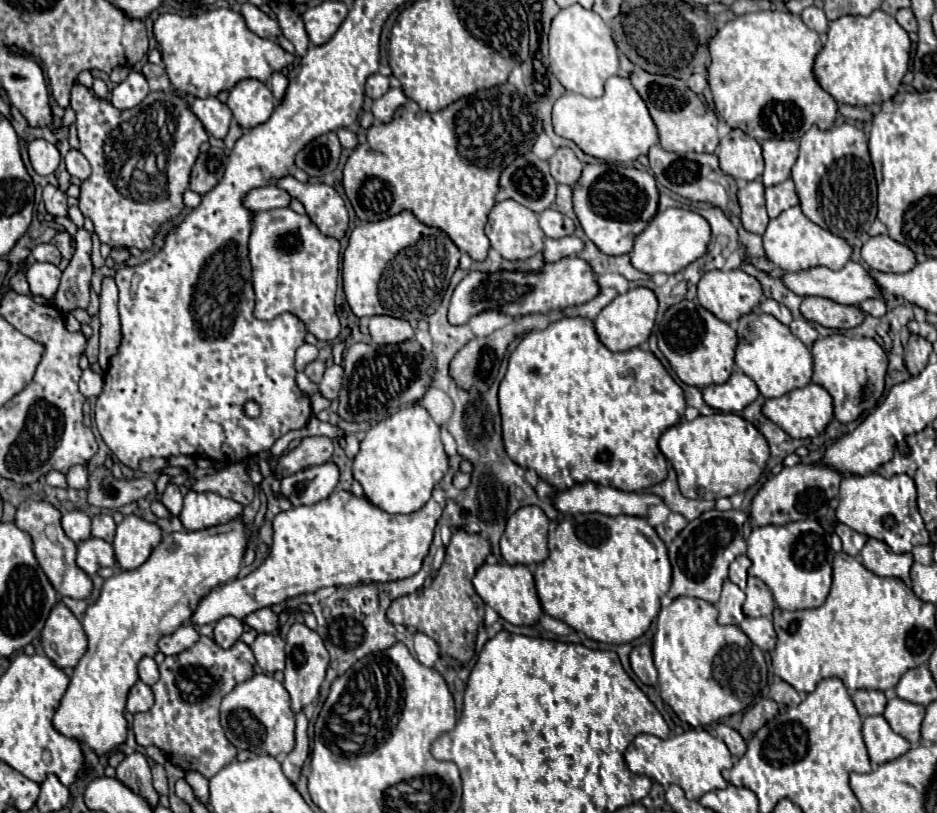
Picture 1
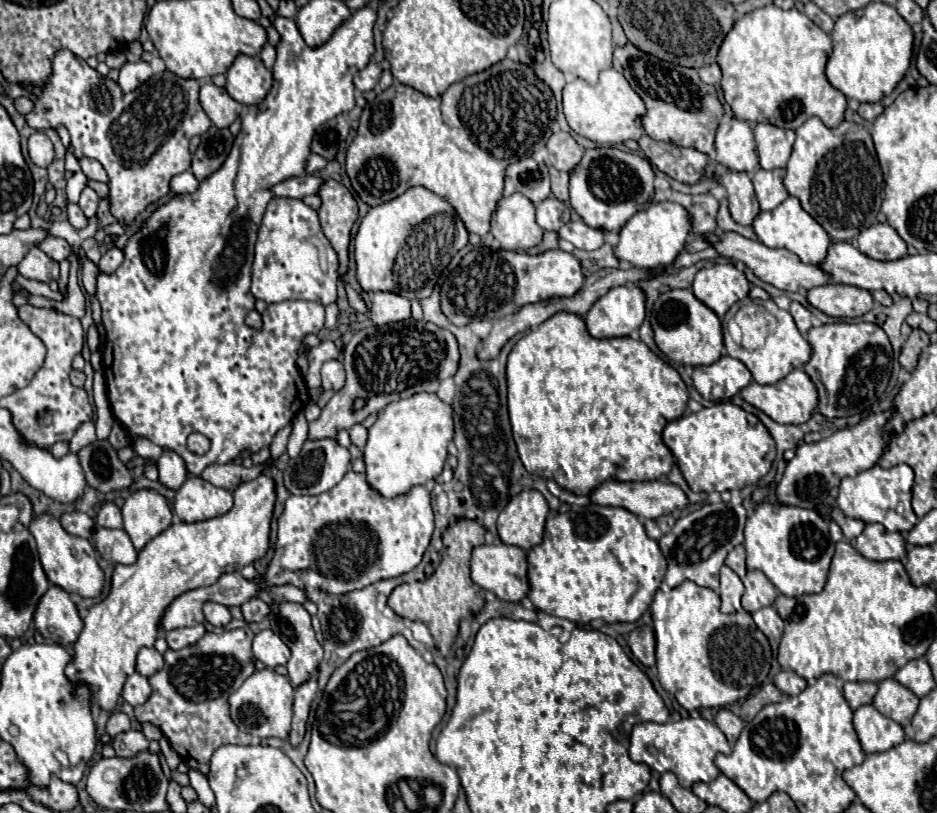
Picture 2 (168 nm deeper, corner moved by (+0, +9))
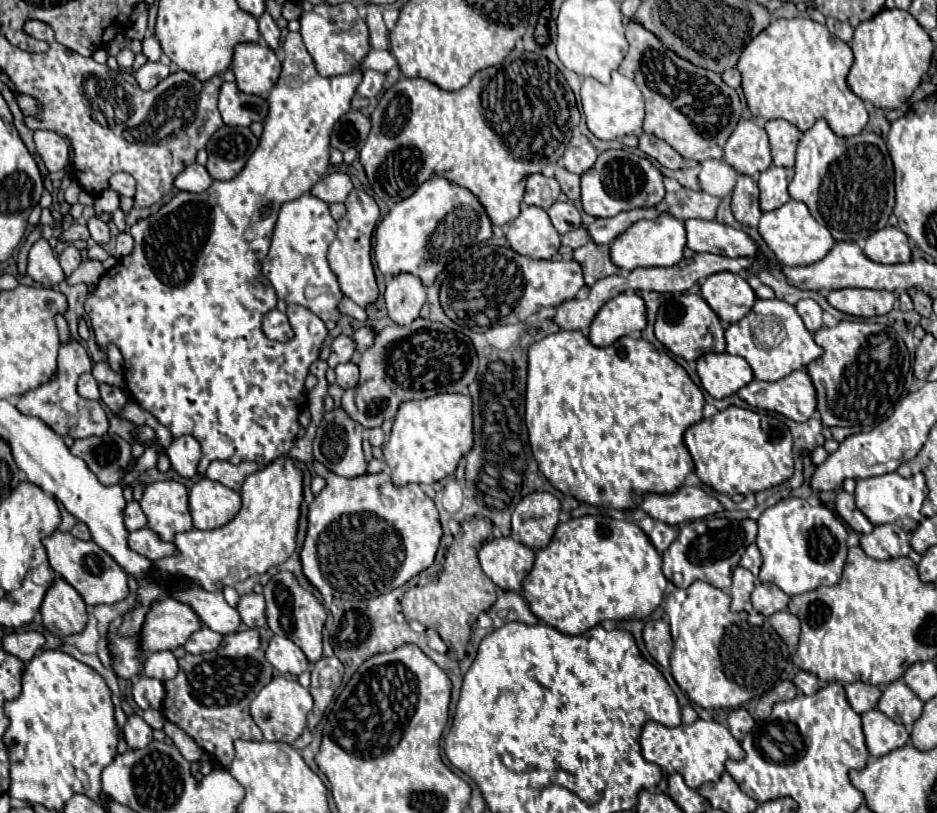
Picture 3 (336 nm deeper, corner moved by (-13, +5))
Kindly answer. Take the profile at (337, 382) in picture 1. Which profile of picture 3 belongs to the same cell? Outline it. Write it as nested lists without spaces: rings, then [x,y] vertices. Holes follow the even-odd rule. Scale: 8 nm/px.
[[[353,363],[337,365],[337,367],[335,367],[335,375],[337,375],[337,385],[339,385],[341,389],[355,387],[357,381],[359,381],[359,371],[357,371],[357,365],[353,365]]]

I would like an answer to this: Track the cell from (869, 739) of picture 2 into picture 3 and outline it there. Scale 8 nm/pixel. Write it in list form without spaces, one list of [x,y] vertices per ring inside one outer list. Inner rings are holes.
[[[871,709],[861,715],[863,719],[863,731],[865,731],[865,741],[869,755],[881,757],[887,755],[909,741],[909,733],[905,725],[889,719],[885,713],[879,709]]]

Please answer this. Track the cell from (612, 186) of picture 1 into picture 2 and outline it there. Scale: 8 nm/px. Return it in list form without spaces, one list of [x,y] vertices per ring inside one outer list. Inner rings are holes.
[[[596,147],[584,153],[582,161],[570,173],[570,207],[586,225],[618,233],[620,227],[654,193],[654,171],[642,155],[620,151],[616,147]]]

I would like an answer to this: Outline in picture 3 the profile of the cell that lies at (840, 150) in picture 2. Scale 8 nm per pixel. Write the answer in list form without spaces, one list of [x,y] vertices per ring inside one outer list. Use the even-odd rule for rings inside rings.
[[[819,119],[797,145],[795,177],[789,195],[803,201],[811,215],[829,229],[835,241],[859,241],[883,229],[895,207],[893,163],[885,141],[863,131],[853,137],[837,137],[825,119]]]

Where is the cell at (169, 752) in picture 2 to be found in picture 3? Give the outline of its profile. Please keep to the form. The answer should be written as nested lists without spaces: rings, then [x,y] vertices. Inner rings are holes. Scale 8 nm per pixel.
[[[165,721],[165,735],[175,743],[175,747],[181,751],[181,755],[189,761],[189,763],[195,763],[195,761],[199,761],[199,757],[201,757],[201,749],[197,747],[197,743],[185,733],[185,731],[181,731],[181,729],[177,729],[177,725],[173,725],[171,721]]]

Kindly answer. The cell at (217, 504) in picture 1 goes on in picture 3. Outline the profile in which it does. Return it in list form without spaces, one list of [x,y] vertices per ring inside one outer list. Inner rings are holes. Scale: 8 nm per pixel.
[[[203,477],[189,491],[189,511],[195,529],[217,529],[227,525],[241,509],[241,495]]]

